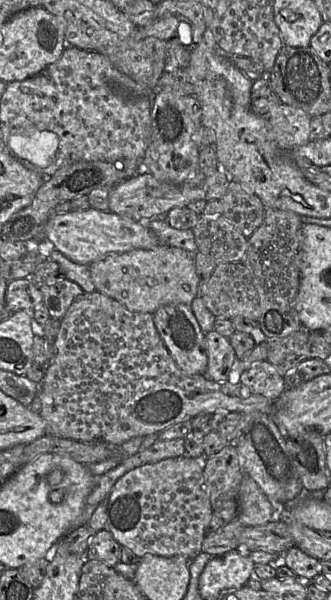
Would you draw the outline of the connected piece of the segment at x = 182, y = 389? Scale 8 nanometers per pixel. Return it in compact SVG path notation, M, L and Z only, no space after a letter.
M96 290L77 297L60 320L55 355L46 366L39 384L39 414L46 422L46 435L84 443L106 443L112 447L119 447L134 437L160 433L171 425L203 413L230 411L272 415L274 410L274 401L251 393L239 383L238 373L232 371L224 382L212 381L205 373L185 374L161 339L154 325L153 314L132 311Z

